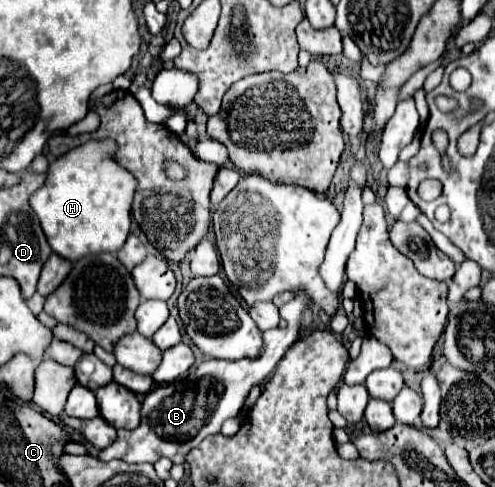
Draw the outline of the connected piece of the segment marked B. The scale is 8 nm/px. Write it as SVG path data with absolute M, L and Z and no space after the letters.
M299 290L291 302L279 308L281 318L287 320L285 328L263 332L263 348L253 360L207 360L191 370L185 378L155 386L147 392L141 408L141 424L135 430L117 430L117 440L99 452L99 460L115 460L121 458L131 464L139 462L157 462L161 456L169 458L173 464L183 464L185 454L199 446L207 436L221 432L221 426L227 418L233 418L241 412L245 398L253 384L261 384L283 358L283 354L295 344L299 338L299 328L303 320L303 312L313 308L313 300L305 290Z

